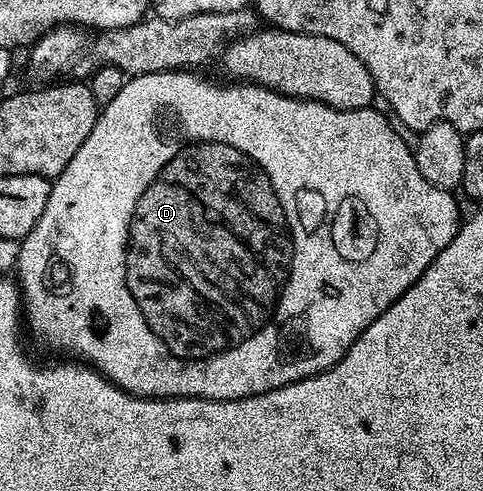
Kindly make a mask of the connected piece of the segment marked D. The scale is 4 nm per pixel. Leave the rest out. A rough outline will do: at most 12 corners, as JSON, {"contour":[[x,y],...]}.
{"contour":[[128,77],[19,243],[137,398],[333,368],[461,225],[386,113]]}

